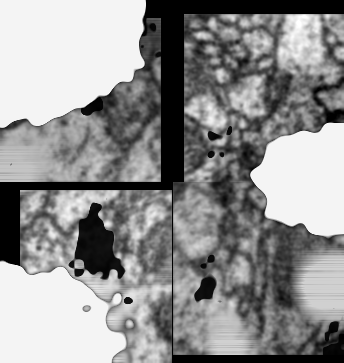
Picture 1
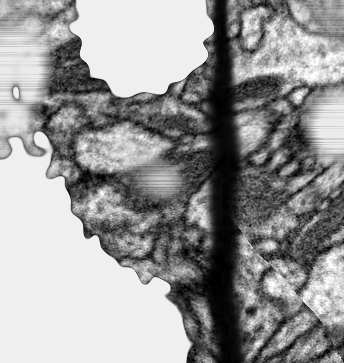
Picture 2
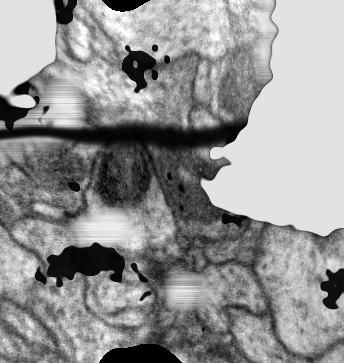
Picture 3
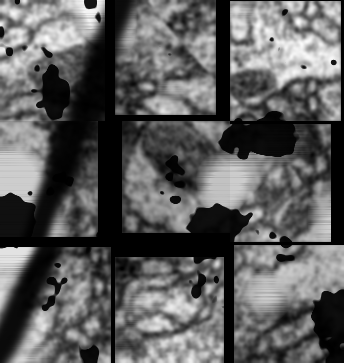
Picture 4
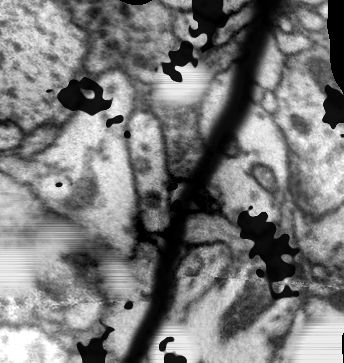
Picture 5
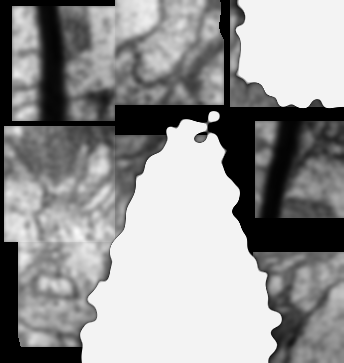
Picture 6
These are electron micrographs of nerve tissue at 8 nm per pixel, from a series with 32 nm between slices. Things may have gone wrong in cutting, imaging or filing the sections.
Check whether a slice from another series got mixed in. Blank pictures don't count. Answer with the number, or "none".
5

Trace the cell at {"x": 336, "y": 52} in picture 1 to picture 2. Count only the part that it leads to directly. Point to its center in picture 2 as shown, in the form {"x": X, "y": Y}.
{"x": 300, "y": 13}

